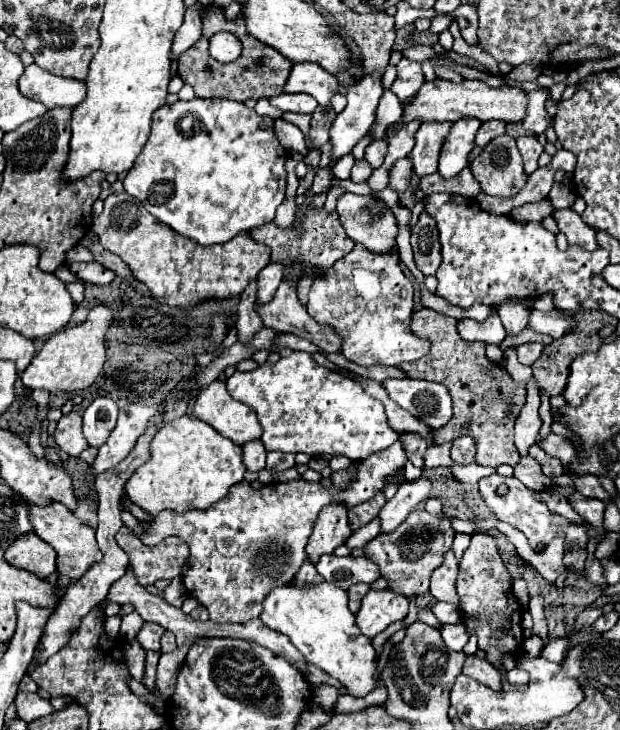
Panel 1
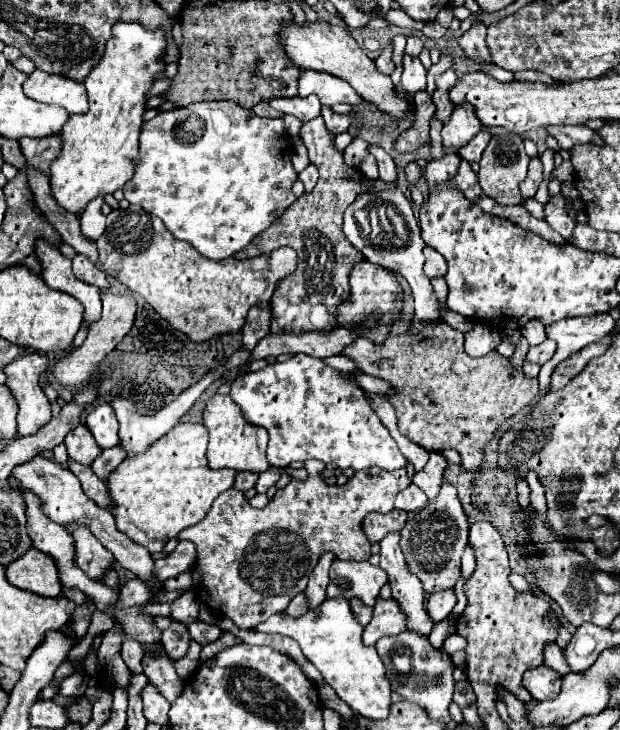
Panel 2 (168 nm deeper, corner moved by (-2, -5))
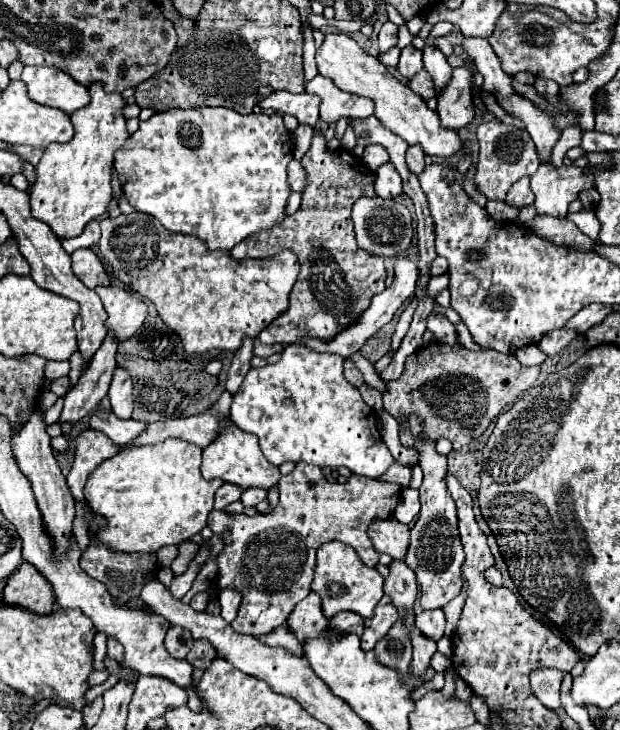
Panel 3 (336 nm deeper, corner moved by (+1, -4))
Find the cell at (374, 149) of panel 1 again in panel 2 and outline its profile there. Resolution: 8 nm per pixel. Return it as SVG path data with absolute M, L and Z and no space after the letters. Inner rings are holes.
M370 145L368 151L378 159L378 169L380 169L380 179L384 183L396 183L398 179L398 171L396 171L396 165L392 161L392 157L378 145Z

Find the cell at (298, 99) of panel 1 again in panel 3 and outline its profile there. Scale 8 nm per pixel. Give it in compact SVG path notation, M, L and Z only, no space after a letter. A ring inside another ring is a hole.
M285 90L269 94L261 104L263 110L275 110L281 114L295 116L301 124L315 126L319 120L319 102L315 94L289 94Z

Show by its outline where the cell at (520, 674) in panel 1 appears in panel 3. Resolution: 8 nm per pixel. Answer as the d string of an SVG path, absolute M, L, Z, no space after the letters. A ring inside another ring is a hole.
M537 668L529 674L531 692L541 700L543 706L555 710L561 706L559 688L561 688L563 672L557 668Z

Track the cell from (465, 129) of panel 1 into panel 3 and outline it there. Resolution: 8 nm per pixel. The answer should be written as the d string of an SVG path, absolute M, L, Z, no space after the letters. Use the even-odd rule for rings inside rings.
M455 68L449 86L437 96L437 114L447 130L461 130L475 120L475 104L471 92L471 74L467 68Z

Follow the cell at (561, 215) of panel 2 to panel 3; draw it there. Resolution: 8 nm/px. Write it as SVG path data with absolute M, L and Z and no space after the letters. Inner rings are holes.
M543 162L531 176L531 188L535 192L537 214L547 214L563 220L567 206L585 188L593 188L591 176L583 174L583 168L561 166L555 170L549 162Z

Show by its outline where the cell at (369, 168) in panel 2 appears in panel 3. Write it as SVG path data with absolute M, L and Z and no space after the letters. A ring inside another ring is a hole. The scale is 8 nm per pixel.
M369 144L369 146L365 146L363 160L365 160L365 164L367 164L371 170L377 170L381 164L385 164L385 162L389 160L389 156L387 156L387 152L385 152L383 146L373 146L373 144Z

